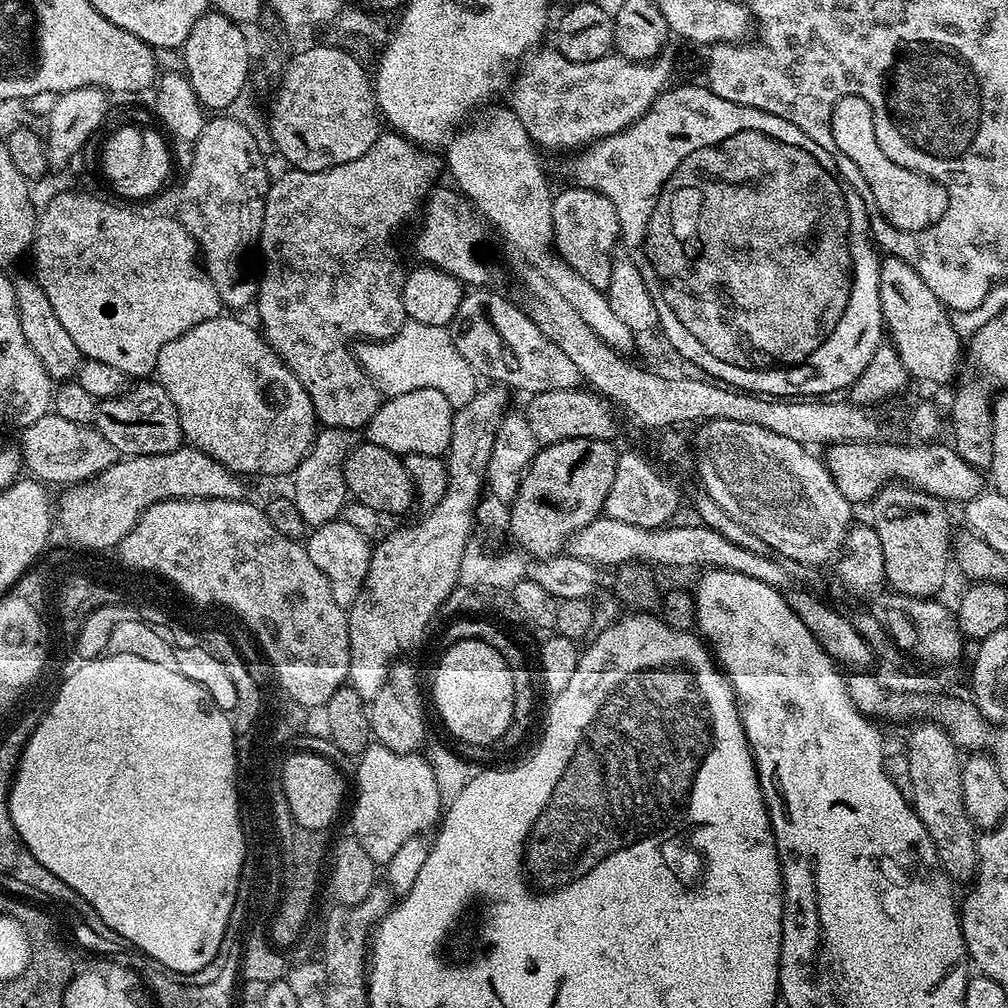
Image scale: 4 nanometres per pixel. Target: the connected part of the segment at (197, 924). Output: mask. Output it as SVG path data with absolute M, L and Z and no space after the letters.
M103 654L94 660L85 660L77 665L77 668L61 682L60 689L57 690L56 697L52 700L52 705L50 703L47 705L36 731L30 734L24 751L20 753L16 776L12 779L12 793L8 799L10 814L18 834L23 838L24 845L30 850L30 854L34 854L34 858L38 858L38 862L42 862L42 866L46 866L50 874L62 878L66 886L78 890L78 894L82 894L82 898L86 898L88 904L96 904L96 908L104 912L104 920L108 920L112 928L120 928L124 936L132 936L136 944L144 944L147 940L152 944L190 944L194 940L220 940L220 932L226 932L231 908L236 898L236 889L240 882L240 872L243 870L240 858L240 828L236 828L236 800L232 800L232 740L228 740L229 713L219 709L218 706L212 708L212 704L208 704L208 692L190 678L184 677L176 667L171 668L148 662L144 658L135 657L134 654Z

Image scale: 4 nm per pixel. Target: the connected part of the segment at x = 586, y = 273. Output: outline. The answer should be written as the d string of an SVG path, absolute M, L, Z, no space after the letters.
M568 186L565 192L557 191L552 198L554 238L556 251L590 286L607 289L610 282L612 258L621 239L620 219L614 210L614 202L589 188Z

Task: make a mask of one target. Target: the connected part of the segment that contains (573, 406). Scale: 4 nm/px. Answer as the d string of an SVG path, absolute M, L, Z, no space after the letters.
M584 388L537 392L526 409L526 415L540 446L557 444L560 441L582 438L583 440L611 441L616 434L615 411L602 396Z

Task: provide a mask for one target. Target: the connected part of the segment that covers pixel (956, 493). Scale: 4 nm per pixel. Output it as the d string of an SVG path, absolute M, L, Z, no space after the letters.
M846 442L827 445L826 463L838 490L853 506L867 505L888 484L903 482L939 500L951 502L973 500L985 491L986 480L981 469L970 466L951 443L912 442L908 444L884 444L885 442Z

